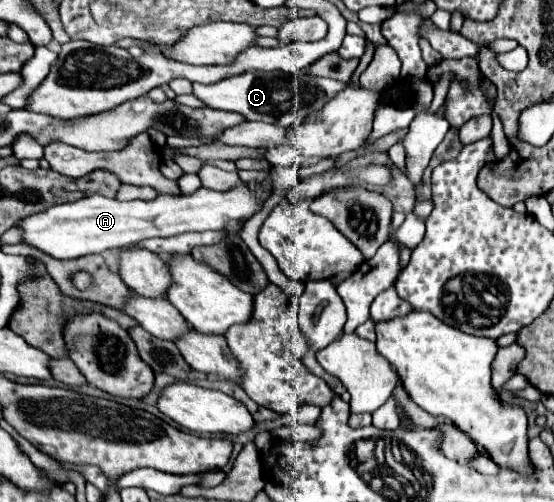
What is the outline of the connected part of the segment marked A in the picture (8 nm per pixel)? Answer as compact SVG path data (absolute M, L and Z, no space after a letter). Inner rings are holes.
M242 184L230 192L216 192L210 188L200 188L188 196L158 196L156 200L132 200L120 202L110 200L100 194L88 198L52 206L40 214L30 214L22 218L16 226L22 228L22 242L38 248L40 252L56 258L70 260L88 254L100 254L112 248L126 248L138 244L146 238L156 236L176 236L184 232L204 232L222 230L226 220L242 220L256 214L262 206L254 192Z

